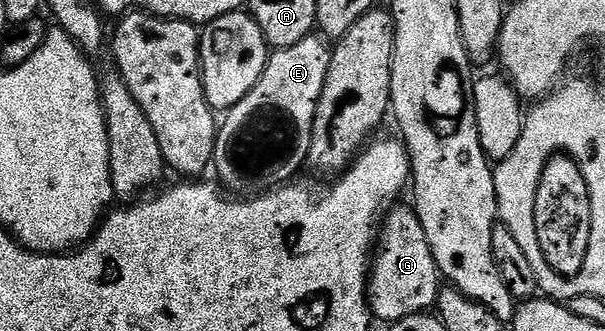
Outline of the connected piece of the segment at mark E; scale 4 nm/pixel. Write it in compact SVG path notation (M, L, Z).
M310 35L294 43L294 47L275 50L258 83L233 109L227 110L228 118L219 122L216 131L212 165L220 176L219 184L229 194L240 199L259 197L289 184L295 178L292 176L307 166L314 115L332 51L333 46L320 35Z

